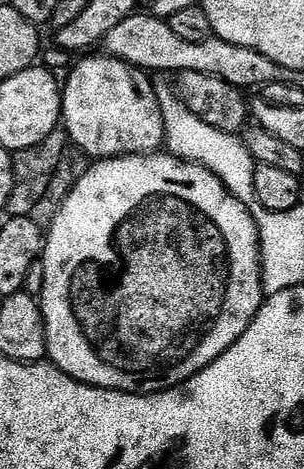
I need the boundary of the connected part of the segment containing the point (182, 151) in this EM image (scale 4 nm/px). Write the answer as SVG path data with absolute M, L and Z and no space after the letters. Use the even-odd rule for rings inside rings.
M154 81L153 91L163 112L168 149L186 163L202 166L215 176L219 176L219 180L228 188L231 196L235 196L235 200L239 200L243 208L251 212L253 218L257 214L262 214L265 209L255 196L255 172L258 163L253 162L252 152L240 142L240 137L237 134L219 132L219 128L211 128L211 124L203 124L203 120L199 120L199 116L195 116L195 112L191 112L191 108L183 104L181 95L170 83L168 86L165 82Z

